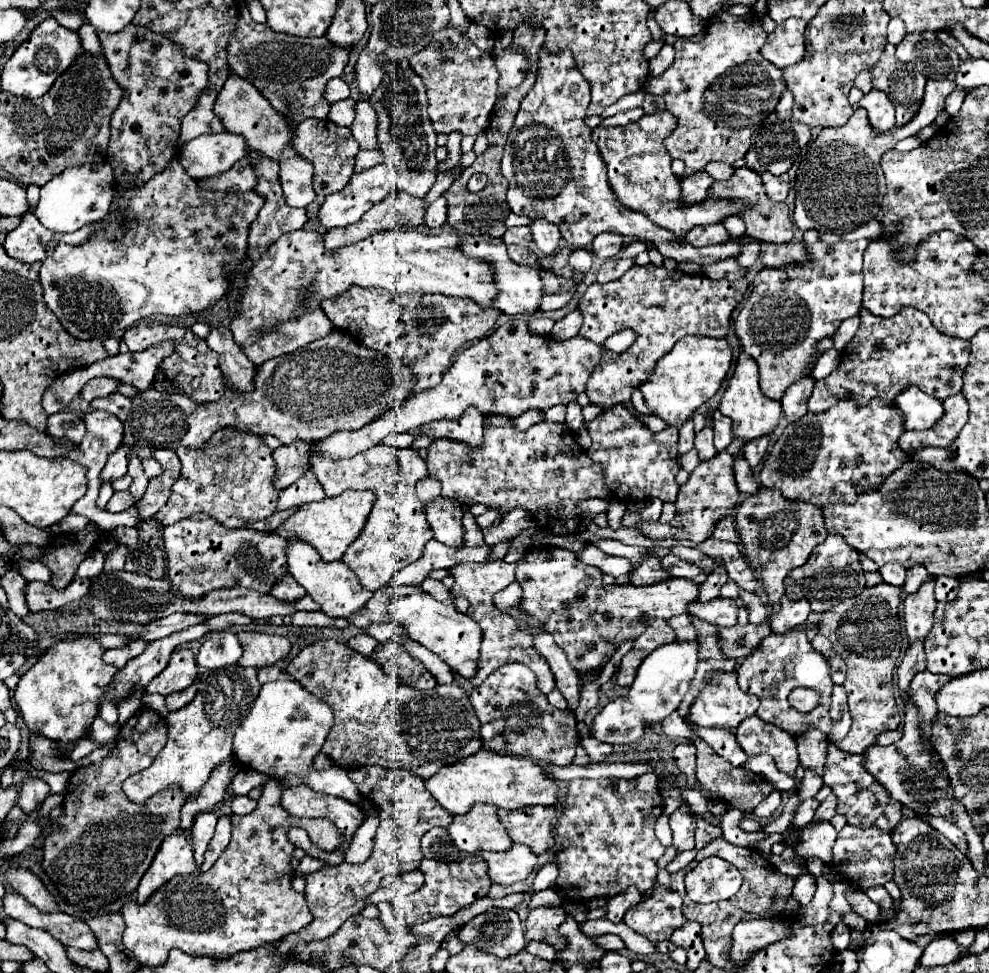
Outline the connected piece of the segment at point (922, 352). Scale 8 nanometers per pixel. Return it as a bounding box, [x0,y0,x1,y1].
[808,308,968,412]

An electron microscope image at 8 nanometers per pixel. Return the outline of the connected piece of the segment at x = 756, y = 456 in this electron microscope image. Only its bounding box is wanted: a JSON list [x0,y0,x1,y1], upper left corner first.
[742,436,770,470]

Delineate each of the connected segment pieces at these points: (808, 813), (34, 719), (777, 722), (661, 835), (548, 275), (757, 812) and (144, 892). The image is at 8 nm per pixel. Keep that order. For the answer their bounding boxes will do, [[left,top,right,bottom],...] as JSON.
[[792,798,818,828],[14,636,118,744],[738,630,834,736],[656,814,672,846],[542,272,560,294],[752,790,782,818],[136,828,196,904]]

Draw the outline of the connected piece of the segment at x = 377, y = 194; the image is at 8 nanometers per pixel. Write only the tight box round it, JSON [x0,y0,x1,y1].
[318,164,392,228]

